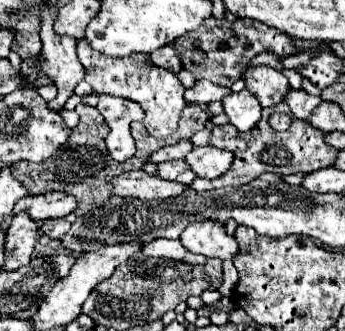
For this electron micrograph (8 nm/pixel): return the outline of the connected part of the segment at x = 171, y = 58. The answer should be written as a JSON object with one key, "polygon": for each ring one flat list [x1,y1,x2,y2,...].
{"polygon":[[164,47,164,49,158,49,158,51,152,51,150,53,150,61,158,67,166,67,166,69,172,69,172,71,178,71,178,57,176,57,176,51,172,51,170,47]]}

